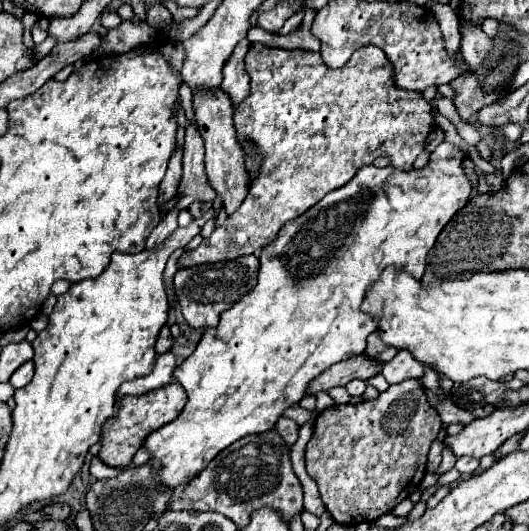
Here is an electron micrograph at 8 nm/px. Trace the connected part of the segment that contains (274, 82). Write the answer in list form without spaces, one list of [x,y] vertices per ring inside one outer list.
[[[254,43],[246,53],[246,71],[250,75],[250,97],[236,109],[234,125],[238,141],[254,143],[256,151],[262,153],[262,169],[256,181],[250,183],[248,197],[240,209],[230,215],[222,227],[214,229],[214,233],[194,251],[186,251],[178,261],[180,267],[194,267],[256,253],[274,239],[284,223],[308,211],[326,193],[346,185],[360,167],[370,165],[378,157],[390,157],[394,167],[410,171],[414,159],[424,151],[428,133],[436,129],[432,105],[424,101],[422,93],[400,89],[394,83],[392,63],[386,53],[374,45],[356,49],[344,67],[330,69],[324,65],[320,53],[274,49]]]

